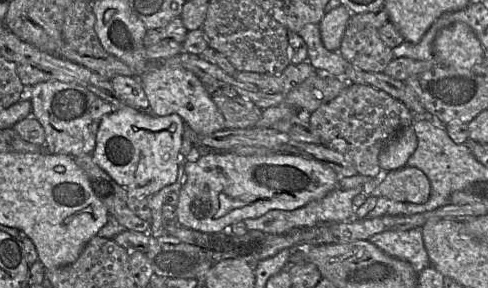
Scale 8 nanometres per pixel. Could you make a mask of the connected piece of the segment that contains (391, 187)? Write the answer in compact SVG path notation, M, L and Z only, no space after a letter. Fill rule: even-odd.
M404 166L387 172L373 196L398 202L423 204L430 196L430 182L418 168Z

